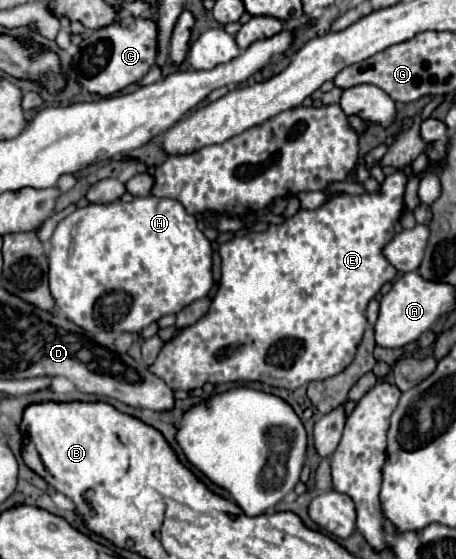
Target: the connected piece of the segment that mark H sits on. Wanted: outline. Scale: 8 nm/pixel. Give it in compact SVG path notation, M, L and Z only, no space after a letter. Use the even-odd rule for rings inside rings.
M155 195L135 197L129 203L87 205L67 215L51 237L49 251L49 287L61 313L85 331L139 333L163 315L175 315L193 301L205 297L214 285L211 242L199 229L193 215L175 199Z

